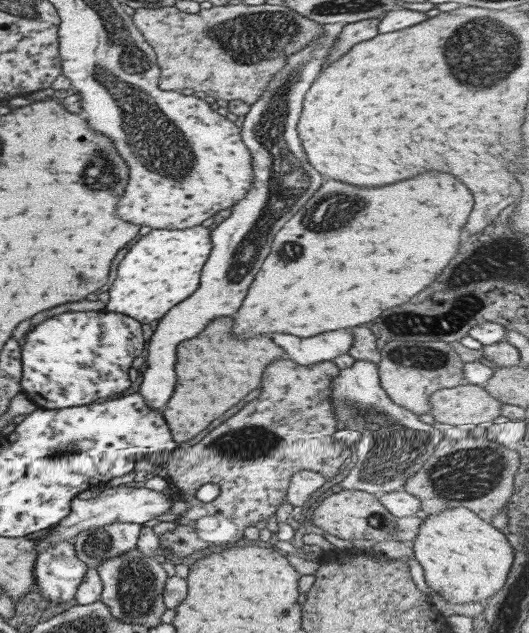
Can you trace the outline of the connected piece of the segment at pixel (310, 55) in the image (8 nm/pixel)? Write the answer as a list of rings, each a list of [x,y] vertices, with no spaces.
[[[325,31],[323,36],[319,36],[317,40],[309,42],[303,50],[297,50],[295,54],[285,58],[285,64],[281,66],[281,70],[277,70],[277,74],[273,74],[273,78],[269,80],[267,88],[263,90],[263,94],[250,105],[249,111],[243,118],[238,120],[241,129],[241,141],[249,149],[251,155],[251,169],[253,169],[253,180],[251,180],[251,188],[245,192],[242,200],[239,200],[230,209],[231,214],[228,218],[217,224],[214,230],[210,231],[211,254],[205,262],[205,268],[201,270],[201,284],[199,288],[191,294],[191,298],[185,298],[183,302],[179,302],[177,306],[173,306],[169,312],[166,312],[158,322],[153,335],[149,338],[149,347],[147,348],[146,363],[147,368],[141,374],[141,383],[139,384],[139,395],[145,399],[145,405],[149,409],[161,409],[161,406],[171,398],[173,386],[175,386],[175,372],[173,372],[173,362],[175,362],[175,346],[183,340],[189,340],[193,336],[197,336],[197,332],[201,332],[211,320],[219,318],[219,316],[231,316],[245,292],[249,282],[253,280],[255,272],[259,270],[259,266],[263,263],[263,258],[269,252],[269,246],[273,236],[277,230],[281,228],[281,222],[285,218],[291,218],[309,198],[311,194],[321,186],[321,178],[315,172],[312,166],[309,166],[307,159],[301,152],[301,140],[296,130],[296,124],[302,108],[302,100],[311,83],[317,78],[321,70],[321,63],[325,61],[333,41],[337,39],[338,34],[328,34]]]

